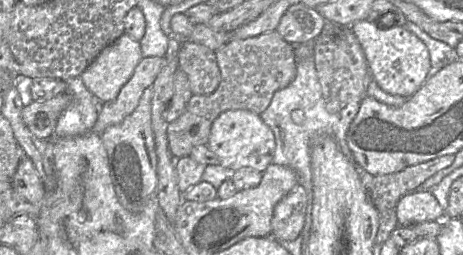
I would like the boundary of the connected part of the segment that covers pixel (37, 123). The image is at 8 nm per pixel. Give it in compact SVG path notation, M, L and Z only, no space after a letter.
M66 92L50 99L38 99L22 108L22 120L39 139L52 139L57 121L72 101Z

